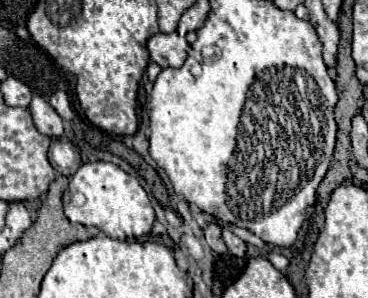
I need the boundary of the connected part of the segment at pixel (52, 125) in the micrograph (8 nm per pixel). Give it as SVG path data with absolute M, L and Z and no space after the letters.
M34 96L28 108L32 112L36 128L42 134L50 138L60 138L64 134L64 122L60 120L60 116L56 116L56 110L42 96Z

